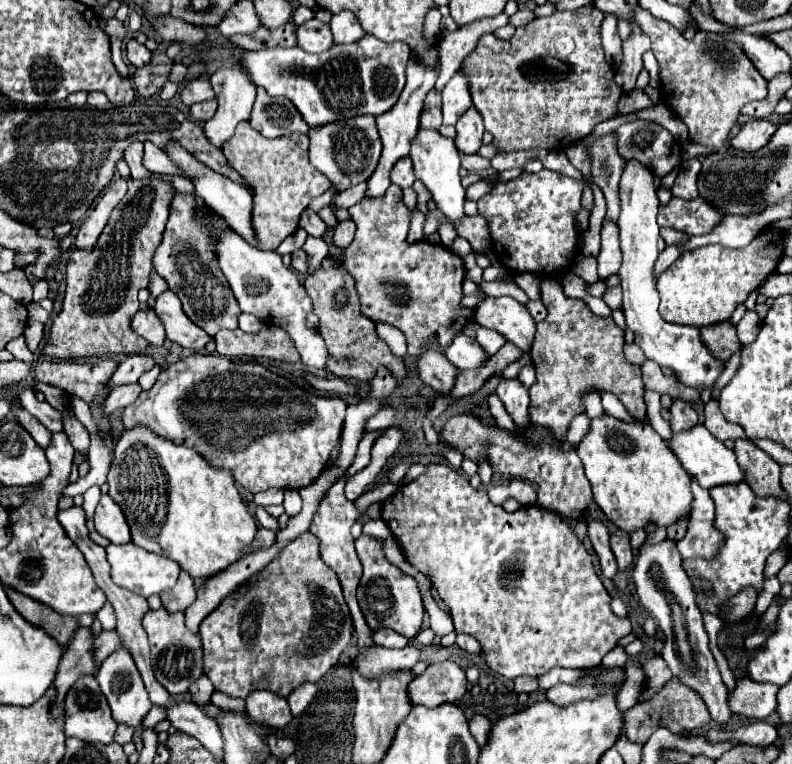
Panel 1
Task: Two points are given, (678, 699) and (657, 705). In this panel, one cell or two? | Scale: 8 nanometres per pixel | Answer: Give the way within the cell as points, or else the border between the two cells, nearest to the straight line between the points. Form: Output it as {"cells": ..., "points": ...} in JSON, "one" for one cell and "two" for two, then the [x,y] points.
{"cells":"one","points":[[667,703]]}

